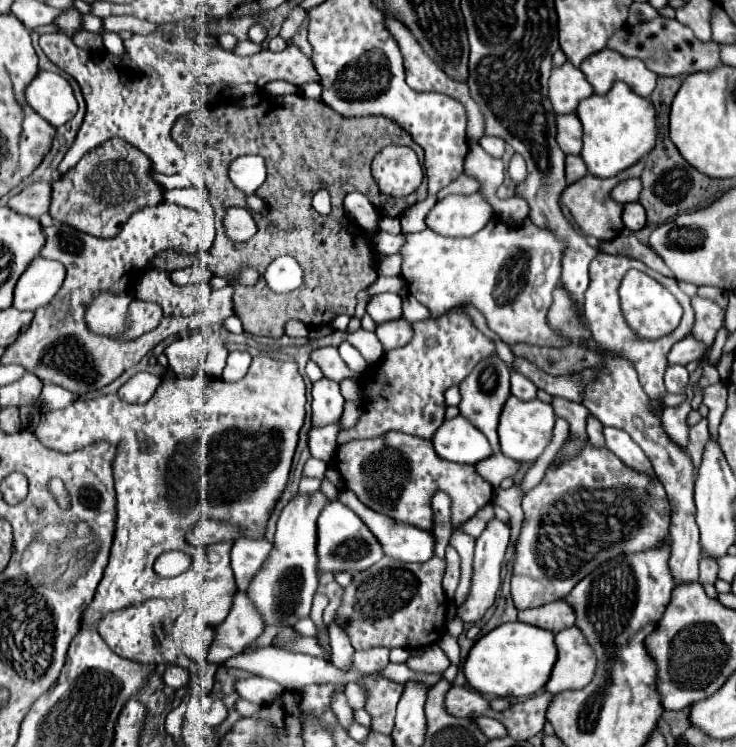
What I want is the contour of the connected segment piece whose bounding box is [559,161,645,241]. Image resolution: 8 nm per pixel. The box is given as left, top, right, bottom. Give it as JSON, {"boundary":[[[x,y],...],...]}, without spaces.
{"boundary":[[[639,161],[635,165],[631,165],[629,169],[617,173],[615,177],[611,179],[599,179],[599,177],[593,177],[593,175],[585,175],[583,179],[567,185],[561,193],[561,205],[565,205],[575,223],[579,225],[579,229],[585,233],[585,235],[593,235],[595,239],[599,241],[609,241],[609,239],[615,239],[621,231],[623,231],[623,221],[621,221],[621,211],[623,211],[623,205],[619,203],[613,203],[611,197],[609,197],[609,191],[613,189],[613,185],[617,185],[619,181],[625,181],[625,179],[631,179],[631,177],[639,177],[641,171],[643,171],[645,163]]]}

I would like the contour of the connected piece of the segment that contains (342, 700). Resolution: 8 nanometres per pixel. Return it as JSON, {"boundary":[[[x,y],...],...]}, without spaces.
{"boundary":[[[337,691],[337,693],[335,693],[331,708],[341,726],[348,730],[353,722],[353,710],[348,706],[344,691]]]}

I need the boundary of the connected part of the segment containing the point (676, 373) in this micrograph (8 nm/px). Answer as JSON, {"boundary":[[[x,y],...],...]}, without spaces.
{"boundary":[[[669,365],[665,371],[665,387],[671,393],[685,393],[689,385],[689,373],[685,369],[685,365]]]}

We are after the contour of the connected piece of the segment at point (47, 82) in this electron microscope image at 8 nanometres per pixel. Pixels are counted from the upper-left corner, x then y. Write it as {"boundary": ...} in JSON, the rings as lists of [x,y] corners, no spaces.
{"boundary":[[[39,71],[25,87],[25,101],[53,127],[65,125],[77,113],[71,85],[61,75],[49,71]]]}

